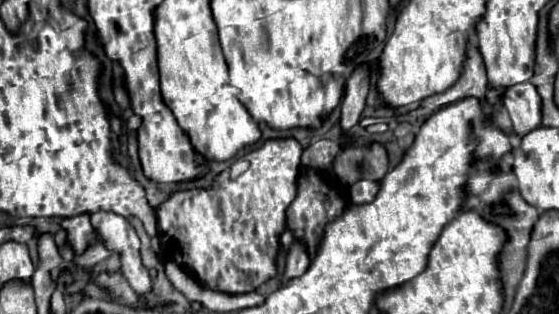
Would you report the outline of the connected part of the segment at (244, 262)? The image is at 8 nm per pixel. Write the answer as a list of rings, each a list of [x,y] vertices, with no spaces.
[[[294,138],[266,140],[262,146],[250,150],[244,156],[250,162],[250,168],[238,178],[230,178],[230,172],[224,170],[210,190],[188,190],[172,194],[170,200],[156,208],[160,244],[164,252],[162,258],[182,264],[198,282],[230,294],[250,292],[272,278],[276,274],[274,258],[278,252],[280,234],[286,230],[284,212],[296,198],[296,180],[302,168],[300,156],[302,146]]]

